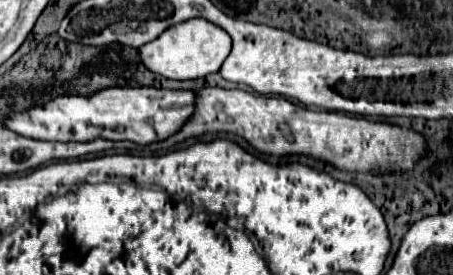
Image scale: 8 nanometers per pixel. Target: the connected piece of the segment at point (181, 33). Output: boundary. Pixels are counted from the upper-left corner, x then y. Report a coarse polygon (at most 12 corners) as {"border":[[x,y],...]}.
{"border":[[206,19],[168,27],[138,49],[166,79],[216,73],[230,35]]}

